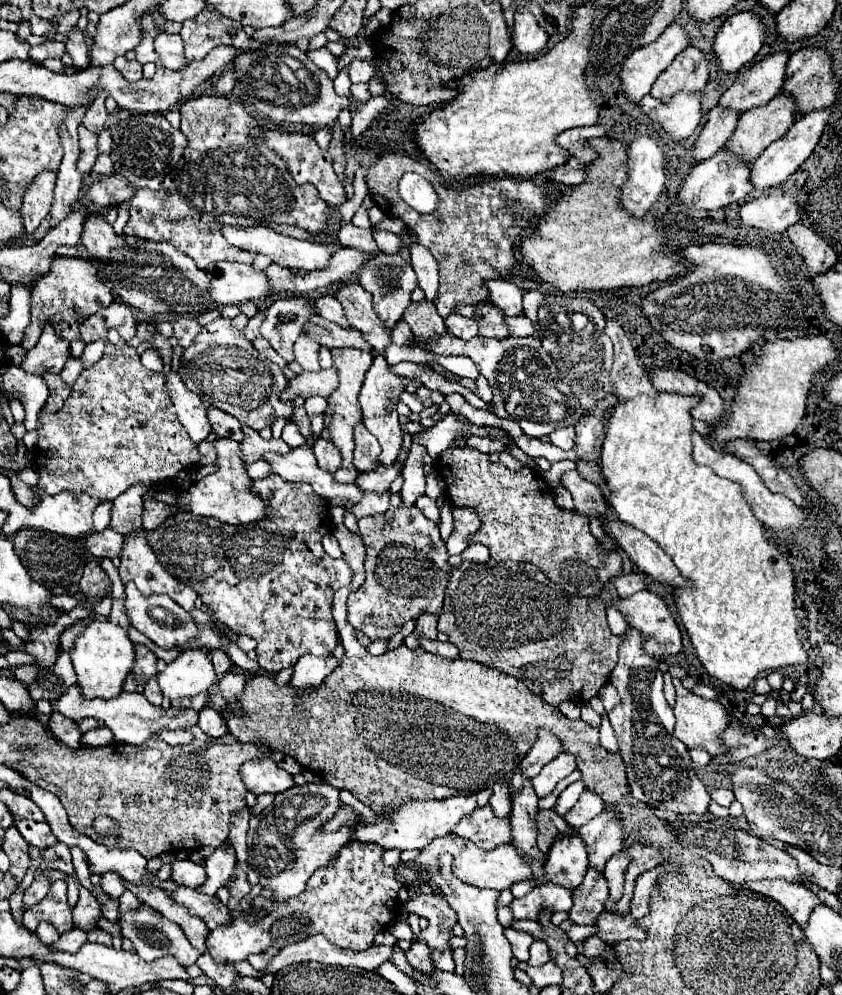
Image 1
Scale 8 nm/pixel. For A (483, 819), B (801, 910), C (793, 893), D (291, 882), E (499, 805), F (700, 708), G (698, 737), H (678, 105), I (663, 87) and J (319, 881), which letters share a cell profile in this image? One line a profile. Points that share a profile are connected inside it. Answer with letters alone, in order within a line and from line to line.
A
B C
D
E
F G
H
I
J

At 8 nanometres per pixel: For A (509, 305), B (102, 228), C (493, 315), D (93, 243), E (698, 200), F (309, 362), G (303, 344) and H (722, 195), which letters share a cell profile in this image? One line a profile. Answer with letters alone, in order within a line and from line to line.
A
B D
C
E H
F G

